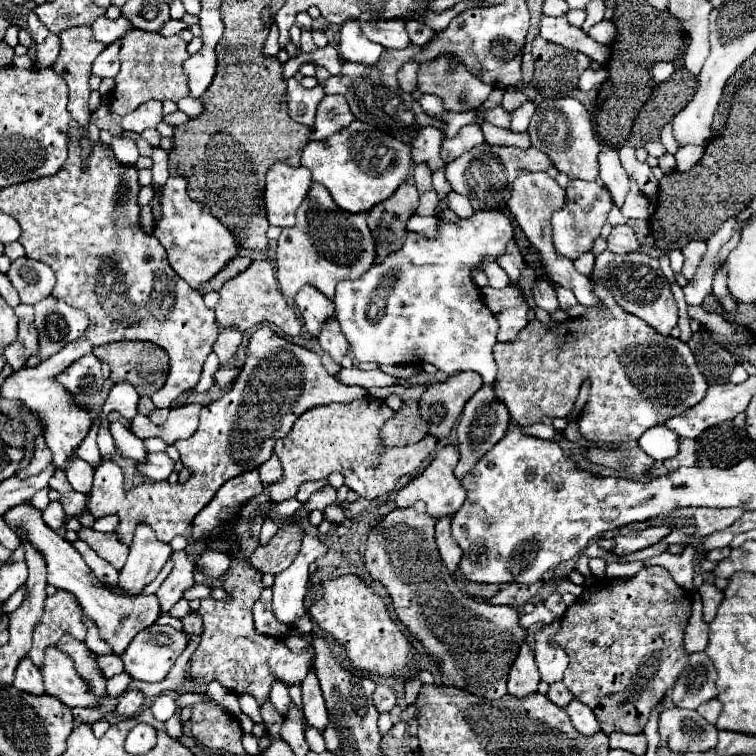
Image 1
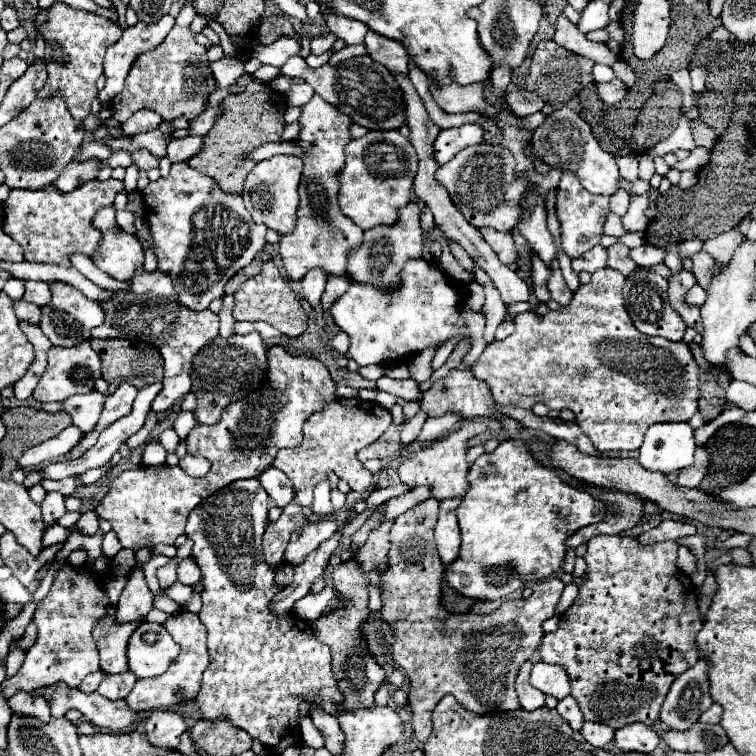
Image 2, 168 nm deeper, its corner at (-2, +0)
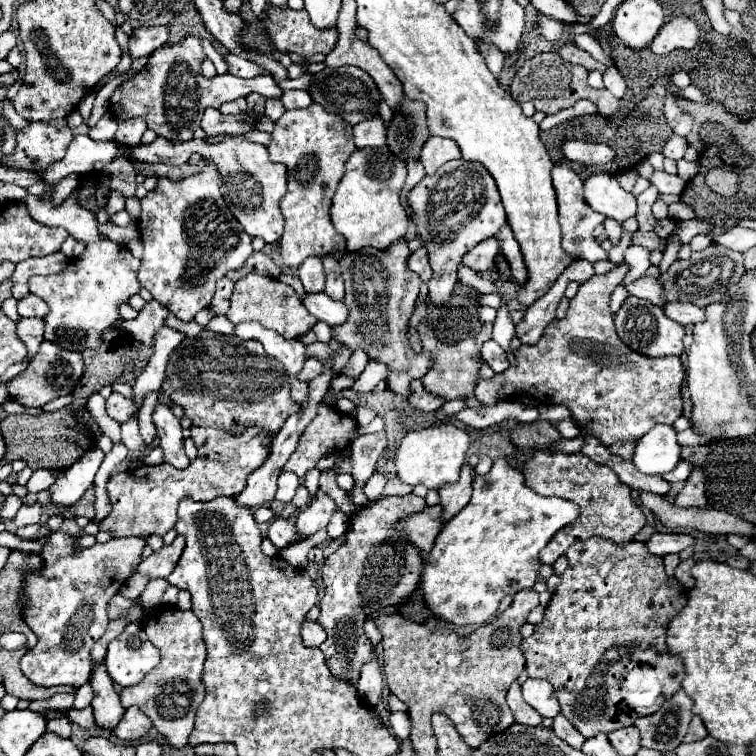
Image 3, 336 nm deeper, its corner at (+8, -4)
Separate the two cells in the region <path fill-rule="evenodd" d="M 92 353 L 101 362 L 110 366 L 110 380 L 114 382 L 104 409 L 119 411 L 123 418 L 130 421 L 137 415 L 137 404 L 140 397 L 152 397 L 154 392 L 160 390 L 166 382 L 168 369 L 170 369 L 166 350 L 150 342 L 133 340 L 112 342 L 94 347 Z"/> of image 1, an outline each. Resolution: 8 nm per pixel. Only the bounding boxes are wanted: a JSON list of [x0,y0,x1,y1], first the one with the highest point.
[[92,340,170,397],[104,382,140,421]]

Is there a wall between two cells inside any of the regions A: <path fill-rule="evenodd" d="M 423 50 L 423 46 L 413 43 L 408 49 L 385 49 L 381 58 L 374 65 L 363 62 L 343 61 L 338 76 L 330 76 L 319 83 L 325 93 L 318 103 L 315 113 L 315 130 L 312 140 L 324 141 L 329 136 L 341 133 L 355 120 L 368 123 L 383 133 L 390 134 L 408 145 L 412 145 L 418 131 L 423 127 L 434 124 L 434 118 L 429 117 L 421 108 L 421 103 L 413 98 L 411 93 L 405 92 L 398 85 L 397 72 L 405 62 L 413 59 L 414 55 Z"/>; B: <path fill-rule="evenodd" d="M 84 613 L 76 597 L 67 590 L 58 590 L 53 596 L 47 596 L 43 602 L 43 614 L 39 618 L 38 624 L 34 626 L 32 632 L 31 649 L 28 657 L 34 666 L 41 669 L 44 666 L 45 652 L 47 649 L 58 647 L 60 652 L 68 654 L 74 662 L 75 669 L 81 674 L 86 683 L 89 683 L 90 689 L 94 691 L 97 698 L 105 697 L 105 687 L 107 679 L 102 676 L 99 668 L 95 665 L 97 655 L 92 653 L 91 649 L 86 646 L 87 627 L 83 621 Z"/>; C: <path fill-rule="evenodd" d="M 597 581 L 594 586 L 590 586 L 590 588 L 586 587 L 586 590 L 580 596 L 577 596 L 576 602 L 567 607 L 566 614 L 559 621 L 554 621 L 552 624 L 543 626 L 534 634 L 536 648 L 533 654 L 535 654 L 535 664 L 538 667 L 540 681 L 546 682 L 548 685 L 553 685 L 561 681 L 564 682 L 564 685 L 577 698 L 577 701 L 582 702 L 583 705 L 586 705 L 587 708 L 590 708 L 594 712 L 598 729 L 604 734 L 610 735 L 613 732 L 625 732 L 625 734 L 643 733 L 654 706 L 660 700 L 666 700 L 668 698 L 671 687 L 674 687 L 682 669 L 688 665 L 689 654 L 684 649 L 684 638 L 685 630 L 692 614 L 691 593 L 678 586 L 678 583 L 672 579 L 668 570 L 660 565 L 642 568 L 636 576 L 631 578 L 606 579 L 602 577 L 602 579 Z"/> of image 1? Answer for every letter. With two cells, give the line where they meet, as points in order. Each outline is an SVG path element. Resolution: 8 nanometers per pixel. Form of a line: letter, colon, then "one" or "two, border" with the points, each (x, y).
A: two, border (325, 95), (341, 95), (355, 119)
B: two, border (85, 643), (70, 633), (66, 633), (57, 642), (57, 646)
C: two, border (559, 621), (557, 632), (548, 641), (558, 645), (568, 659), (563, 678), (560, 680)

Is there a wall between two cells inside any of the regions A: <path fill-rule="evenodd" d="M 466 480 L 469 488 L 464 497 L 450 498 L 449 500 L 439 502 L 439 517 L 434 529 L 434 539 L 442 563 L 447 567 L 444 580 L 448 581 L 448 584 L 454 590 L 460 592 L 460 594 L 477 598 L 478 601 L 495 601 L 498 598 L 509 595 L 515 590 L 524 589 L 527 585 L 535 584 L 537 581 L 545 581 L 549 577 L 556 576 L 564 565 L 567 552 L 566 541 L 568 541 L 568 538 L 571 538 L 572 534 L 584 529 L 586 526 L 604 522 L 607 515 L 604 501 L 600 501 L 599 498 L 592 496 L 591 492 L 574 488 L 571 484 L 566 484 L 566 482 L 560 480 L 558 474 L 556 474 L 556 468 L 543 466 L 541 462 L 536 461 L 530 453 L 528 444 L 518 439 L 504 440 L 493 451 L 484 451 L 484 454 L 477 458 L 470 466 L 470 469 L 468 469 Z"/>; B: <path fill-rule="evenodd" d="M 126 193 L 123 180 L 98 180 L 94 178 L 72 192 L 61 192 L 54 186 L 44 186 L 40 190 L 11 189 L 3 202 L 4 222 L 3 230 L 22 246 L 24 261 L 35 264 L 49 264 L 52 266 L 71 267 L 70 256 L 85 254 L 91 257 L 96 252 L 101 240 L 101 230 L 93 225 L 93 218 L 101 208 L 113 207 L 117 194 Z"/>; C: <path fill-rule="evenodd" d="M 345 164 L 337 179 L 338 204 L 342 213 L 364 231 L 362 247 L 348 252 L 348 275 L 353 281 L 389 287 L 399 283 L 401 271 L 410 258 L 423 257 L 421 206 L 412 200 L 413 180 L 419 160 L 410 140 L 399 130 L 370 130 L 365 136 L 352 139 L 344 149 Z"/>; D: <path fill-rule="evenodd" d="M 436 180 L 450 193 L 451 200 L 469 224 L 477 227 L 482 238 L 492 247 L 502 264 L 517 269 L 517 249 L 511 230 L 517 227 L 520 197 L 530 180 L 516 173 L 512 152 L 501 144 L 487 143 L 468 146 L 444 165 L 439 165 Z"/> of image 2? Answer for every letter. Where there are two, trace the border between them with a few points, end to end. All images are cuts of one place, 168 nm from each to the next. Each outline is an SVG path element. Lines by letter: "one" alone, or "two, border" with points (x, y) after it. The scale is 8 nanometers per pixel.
A: two, border (461, 497), (456, 509), (460, 530), (459, 552), (456, 558), (446, 566)
B: one
C: two, border (412, 201), (403, 205), (398, 210), (398, 218), (392, 224), (374, 225), (365, 230)
D: two, border (479, 229), (483, 226), (491, 226), (495, 229), (510, 231)

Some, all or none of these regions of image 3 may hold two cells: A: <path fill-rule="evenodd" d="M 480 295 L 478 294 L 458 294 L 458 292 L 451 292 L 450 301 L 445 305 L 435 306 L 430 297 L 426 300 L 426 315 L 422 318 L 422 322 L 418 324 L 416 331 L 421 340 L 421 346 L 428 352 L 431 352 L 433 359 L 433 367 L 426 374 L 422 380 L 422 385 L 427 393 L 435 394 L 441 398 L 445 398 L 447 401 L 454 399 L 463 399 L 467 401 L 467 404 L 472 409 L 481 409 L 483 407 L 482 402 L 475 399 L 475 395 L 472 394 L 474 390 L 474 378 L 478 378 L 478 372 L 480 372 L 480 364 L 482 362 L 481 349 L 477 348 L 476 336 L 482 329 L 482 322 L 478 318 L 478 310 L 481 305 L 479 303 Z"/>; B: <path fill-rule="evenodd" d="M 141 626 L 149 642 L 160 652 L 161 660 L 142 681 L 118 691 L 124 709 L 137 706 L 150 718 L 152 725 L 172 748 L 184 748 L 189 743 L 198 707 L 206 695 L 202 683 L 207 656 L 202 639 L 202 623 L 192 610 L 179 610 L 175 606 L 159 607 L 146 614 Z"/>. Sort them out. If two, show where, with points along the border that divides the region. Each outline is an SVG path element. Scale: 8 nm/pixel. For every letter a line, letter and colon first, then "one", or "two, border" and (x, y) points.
A: one
B: one

